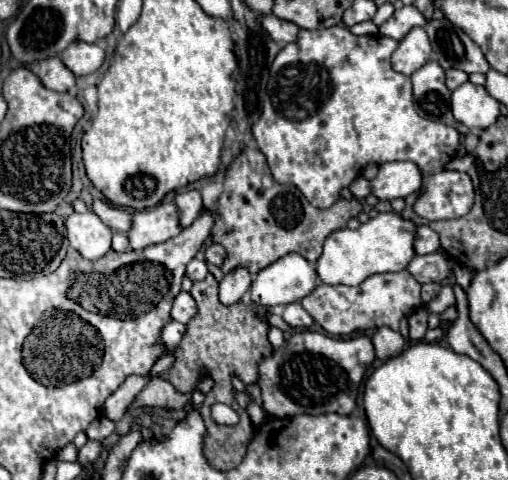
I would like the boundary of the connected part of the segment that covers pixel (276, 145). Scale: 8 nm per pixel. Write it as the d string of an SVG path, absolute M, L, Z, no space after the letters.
M332 26L328 30L300 30L298 40L288 44L288 46L284 46L278 52L276 60L272 62L272 66L270 66L270 78L268 78L268 100L270 102L266 102L260 120L252 126L254 138L258 142L258 148L268 158L268 166L270 166L272 176L276 178L276 182L280 182L280 184L294 184L308 198L308 202L312 202L312 206L316 206L320 210L324 210L324 208L332 206L334 202L338 202L340 200L340 190L350 186L356 180L356 176L360 176L362 170L368 164L384 164L384 162L392 162L392 160L412 160L422 170L422 174L424 174L424 188L426 188L424 194L416 200L414 212L418 216L426 218L426 220L460 218L460 216L468 214L468 210L472 208L472 202L474 202L472 180L468 178L468 174L452 172L452 170L444 168L454 158L454 154L456 154L456 148L460 144L460 132L454 126L444 126L442 122L430 122L430 120L418 116L418 112L414 110L414 104L412 104L412 82L410 82L410 76L398 74L390 66L390 56L396 50L396 46L398 46L398 42L394 38L386 38L386 36L380 36L380 34L376 34L376 36L356 36L346 26Z

